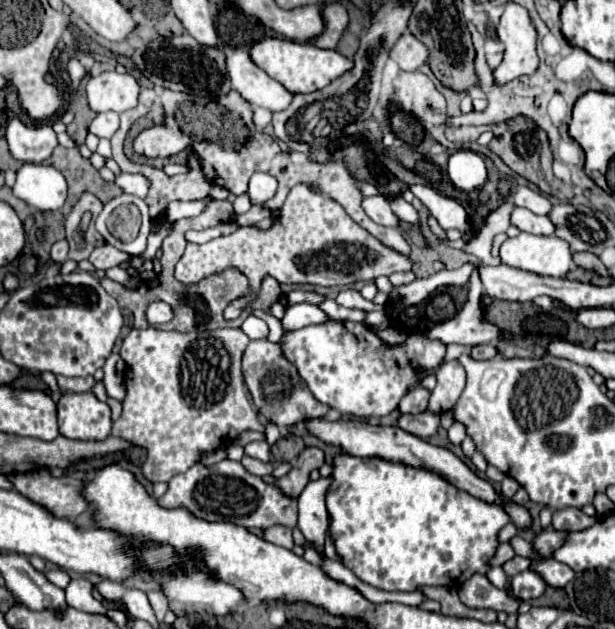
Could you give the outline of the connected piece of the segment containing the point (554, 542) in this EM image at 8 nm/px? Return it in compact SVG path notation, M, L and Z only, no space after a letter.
M548 530L548 532L540 532L534 540L534 548L542 554L542 556L552 556L564 542L566 542L568 534L564 532L556 532L556 530Z

